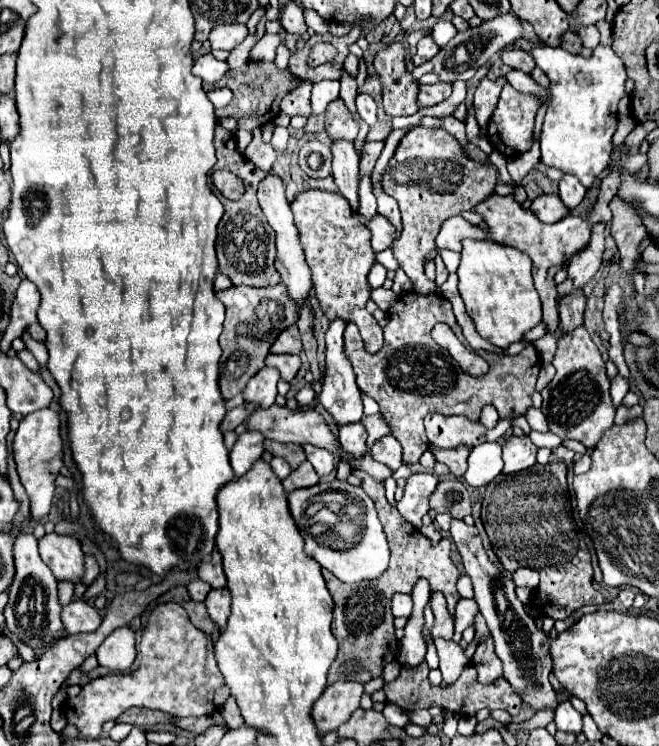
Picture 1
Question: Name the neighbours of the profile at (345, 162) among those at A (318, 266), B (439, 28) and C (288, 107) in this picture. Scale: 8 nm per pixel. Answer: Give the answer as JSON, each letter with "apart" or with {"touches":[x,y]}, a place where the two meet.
{"A":{"touches":[348,203]},"B":"apart","C":"apart"}

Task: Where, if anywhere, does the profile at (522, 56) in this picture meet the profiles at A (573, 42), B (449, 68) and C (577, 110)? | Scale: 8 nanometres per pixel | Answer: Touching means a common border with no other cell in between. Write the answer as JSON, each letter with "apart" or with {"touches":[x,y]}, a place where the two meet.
{"A":"apart","B":{"touches":[504,48]},"C":{"touches":[532,57]}}

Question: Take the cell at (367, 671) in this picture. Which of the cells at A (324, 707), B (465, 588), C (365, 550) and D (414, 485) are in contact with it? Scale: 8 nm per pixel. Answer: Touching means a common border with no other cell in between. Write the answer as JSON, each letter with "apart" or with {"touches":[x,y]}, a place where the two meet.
{"A":{"touches":[347,680]},"B":{"touches":[456,586]},"C":{"touches":[362,580]},"D":{"touches":[405,519]}}

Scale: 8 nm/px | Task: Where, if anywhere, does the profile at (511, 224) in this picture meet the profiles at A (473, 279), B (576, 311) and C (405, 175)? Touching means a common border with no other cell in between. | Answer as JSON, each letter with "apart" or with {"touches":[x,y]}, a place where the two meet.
{"A":{"touches":[531,270]},"B":{"touches":[557,311]},"C":{"touches":[482,200]}}

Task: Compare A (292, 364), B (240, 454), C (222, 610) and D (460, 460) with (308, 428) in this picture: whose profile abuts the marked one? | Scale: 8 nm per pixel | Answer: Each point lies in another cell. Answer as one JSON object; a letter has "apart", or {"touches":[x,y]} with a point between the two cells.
{"A":"apart","B":{"touches":[259,432]},"C":"apart","D":"apart"}

